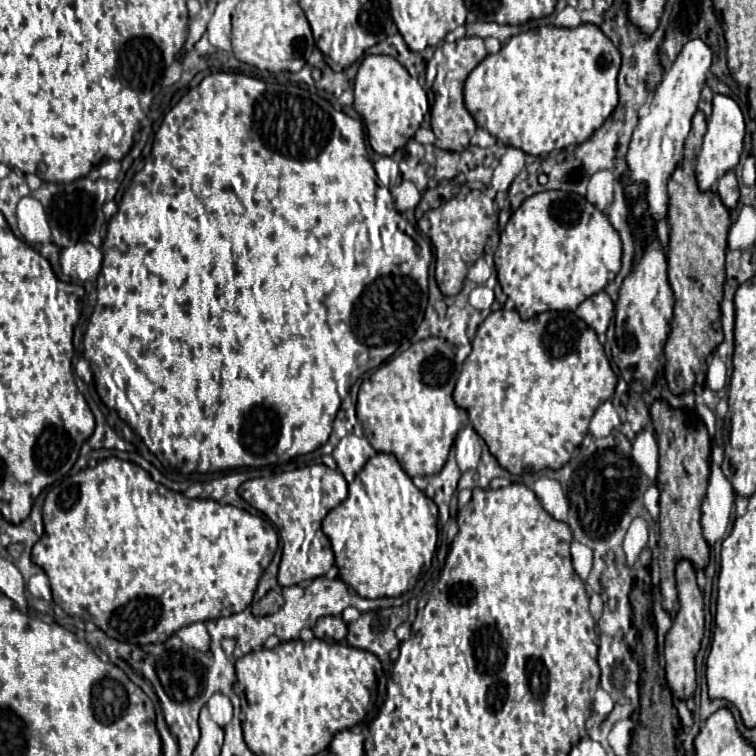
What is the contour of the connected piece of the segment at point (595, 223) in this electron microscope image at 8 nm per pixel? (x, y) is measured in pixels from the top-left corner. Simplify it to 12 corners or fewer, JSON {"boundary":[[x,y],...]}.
{"boundary":[[528,197],[500,233],[498,283],[526,321],[576,311],[620,271],[608,217]]}

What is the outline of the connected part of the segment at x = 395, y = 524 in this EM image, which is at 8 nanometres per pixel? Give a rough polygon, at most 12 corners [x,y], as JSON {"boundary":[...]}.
{"boundary":[[376,453],[322,531],[360,597],[410,591],[438,507]]}

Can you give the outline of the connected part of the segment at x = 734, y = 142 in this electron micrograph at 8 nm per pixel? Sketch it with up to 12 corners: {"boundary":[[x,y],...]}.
{"boundary":[[714,95],[696,159],[708,191],[738,165],[744,115],[728,95]]}

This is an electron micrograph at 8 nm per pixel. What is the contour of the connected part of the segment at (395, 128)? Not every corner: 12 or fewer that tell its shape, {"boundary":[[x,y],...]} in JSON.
{"boundary":[[368,55],[354,109],[390,157],[418,131],[428,97],[394,57]]}

